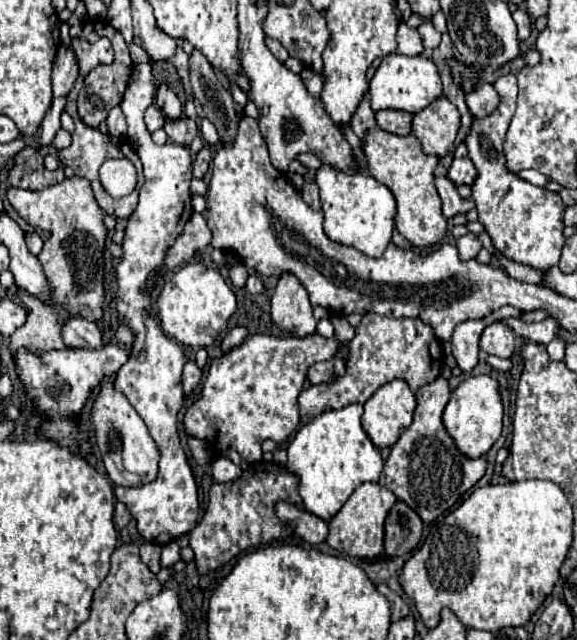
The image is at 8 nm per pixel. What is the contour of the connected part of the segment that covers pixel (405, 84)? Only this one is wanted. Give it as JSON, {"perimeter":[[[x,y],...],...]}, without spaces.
{"perimeter":[[[390,53],[382,59],[380,67],[376,69],[372,81],[370,81],[370,105],[372,111],[406,111],[410,115],[416,115],[422,111],[422,107],[428,107],[434,99],[442,97],[442,81],[438,75],[438,69],[432,59],[426,59],[422,55],[418,57],[406,57]]]}

